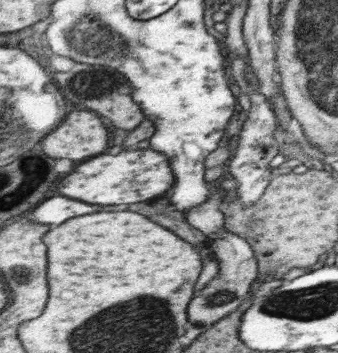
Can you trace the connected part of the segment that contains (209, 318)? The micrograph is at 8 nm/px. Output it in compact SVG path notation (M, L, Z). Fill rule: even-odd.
M224 227L218 229L215 233L208 235L214 256L218 260L220 273L216 279L212 279L204 291L195 294L188 305L187 318L192 325L210 327L218 320L222 320L232 314L235 308L245 300L247 294L251 291L252 285L259 276L259 266L257 258L249 241L239 234L234 234Z

